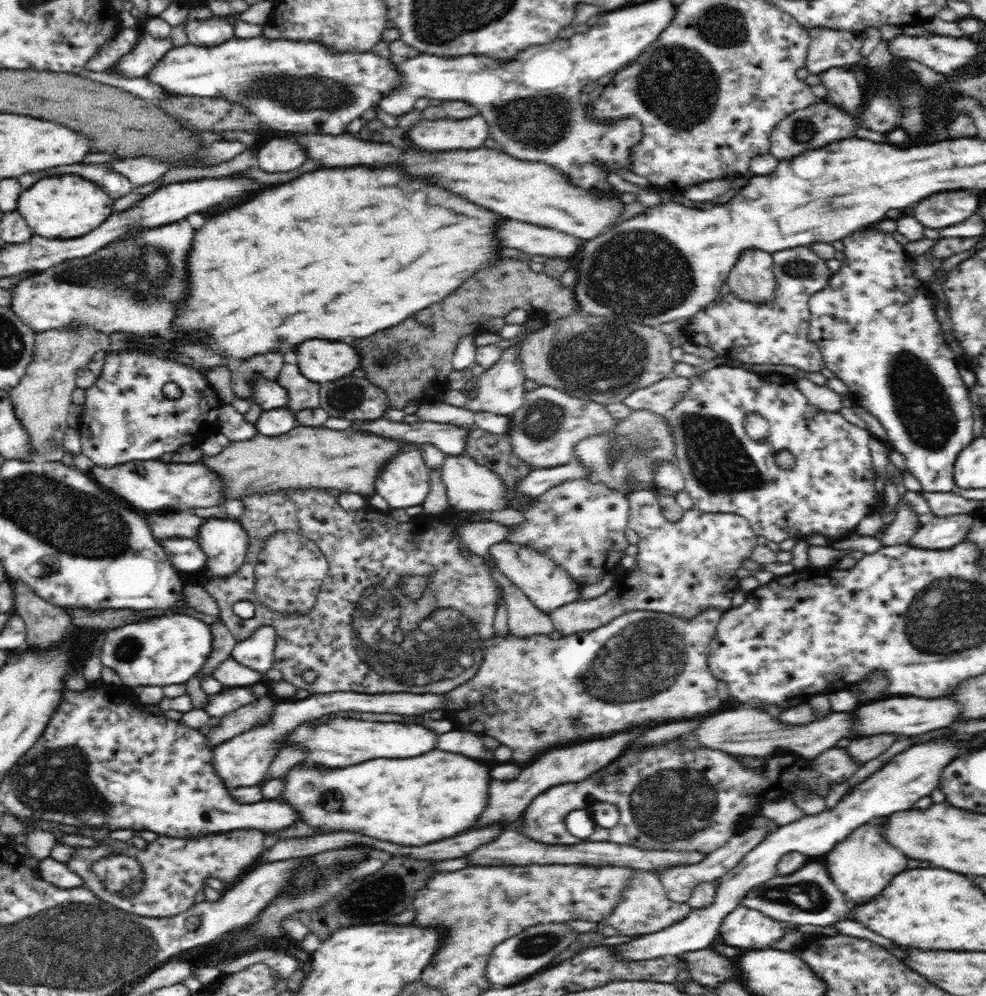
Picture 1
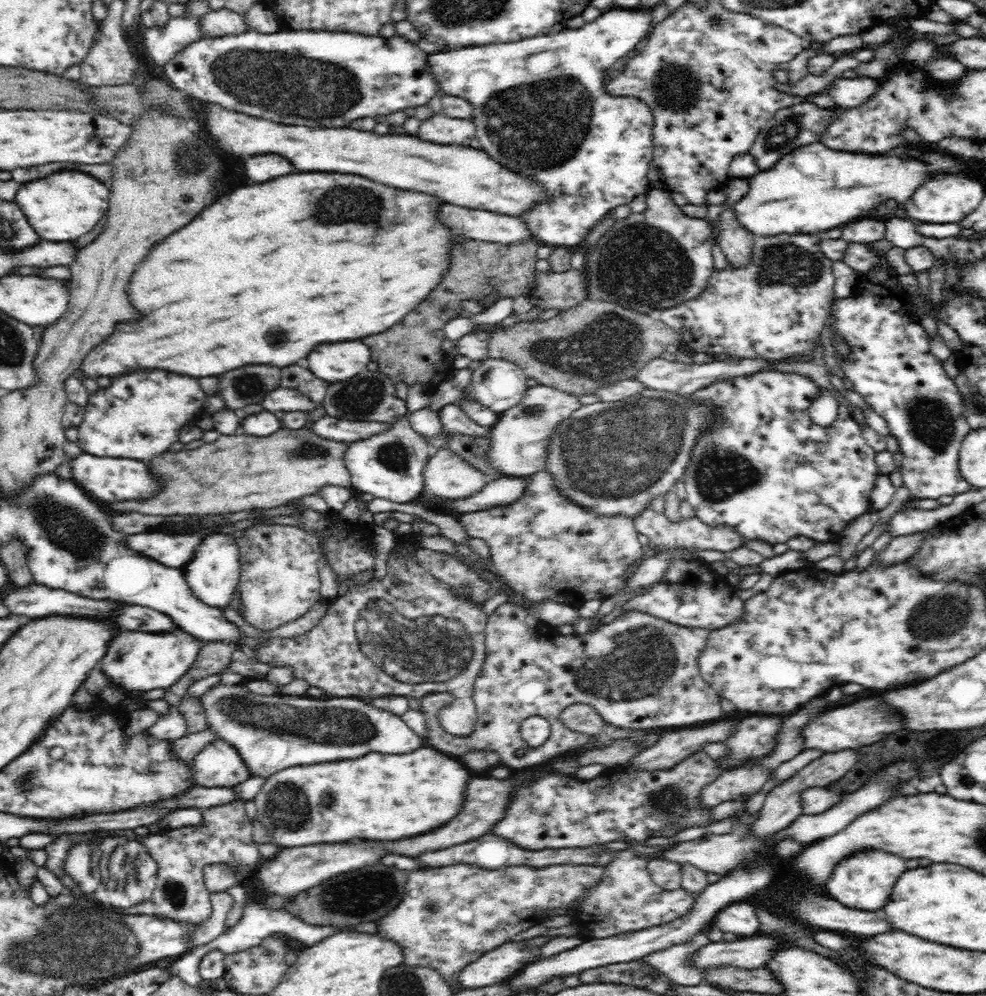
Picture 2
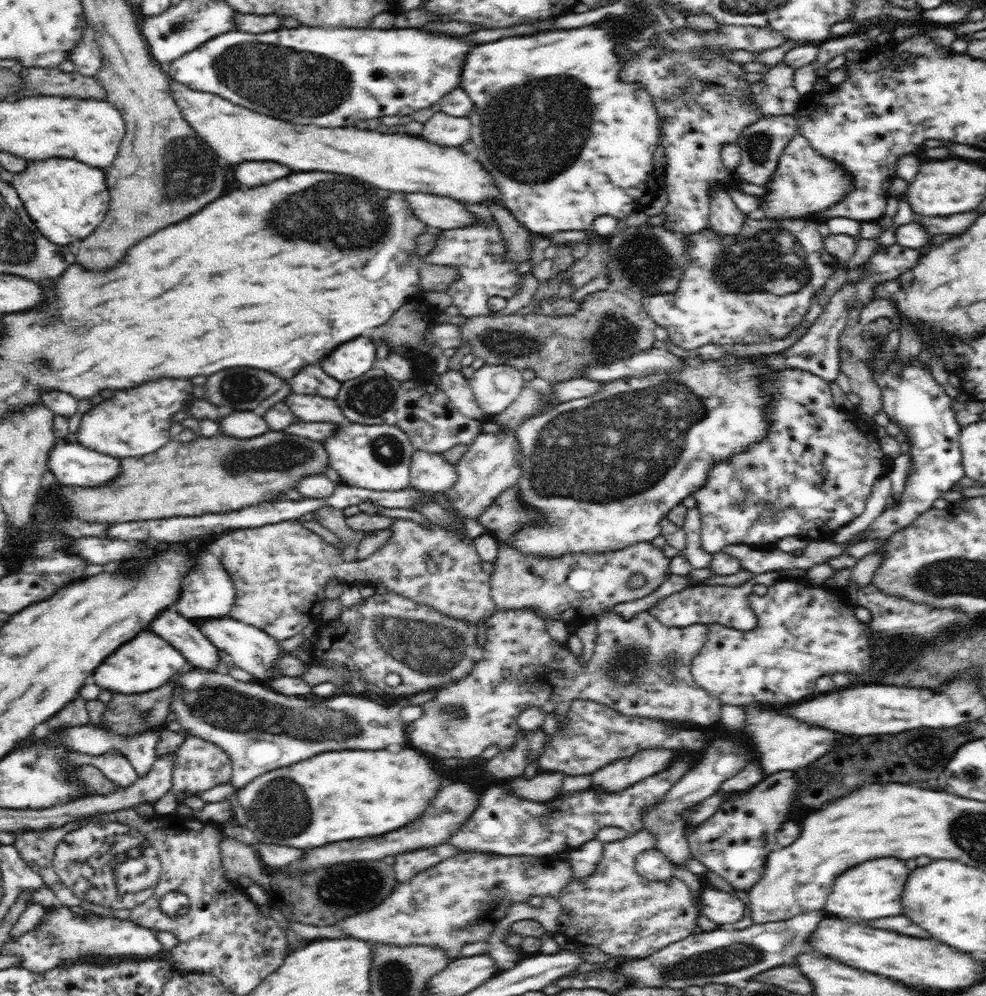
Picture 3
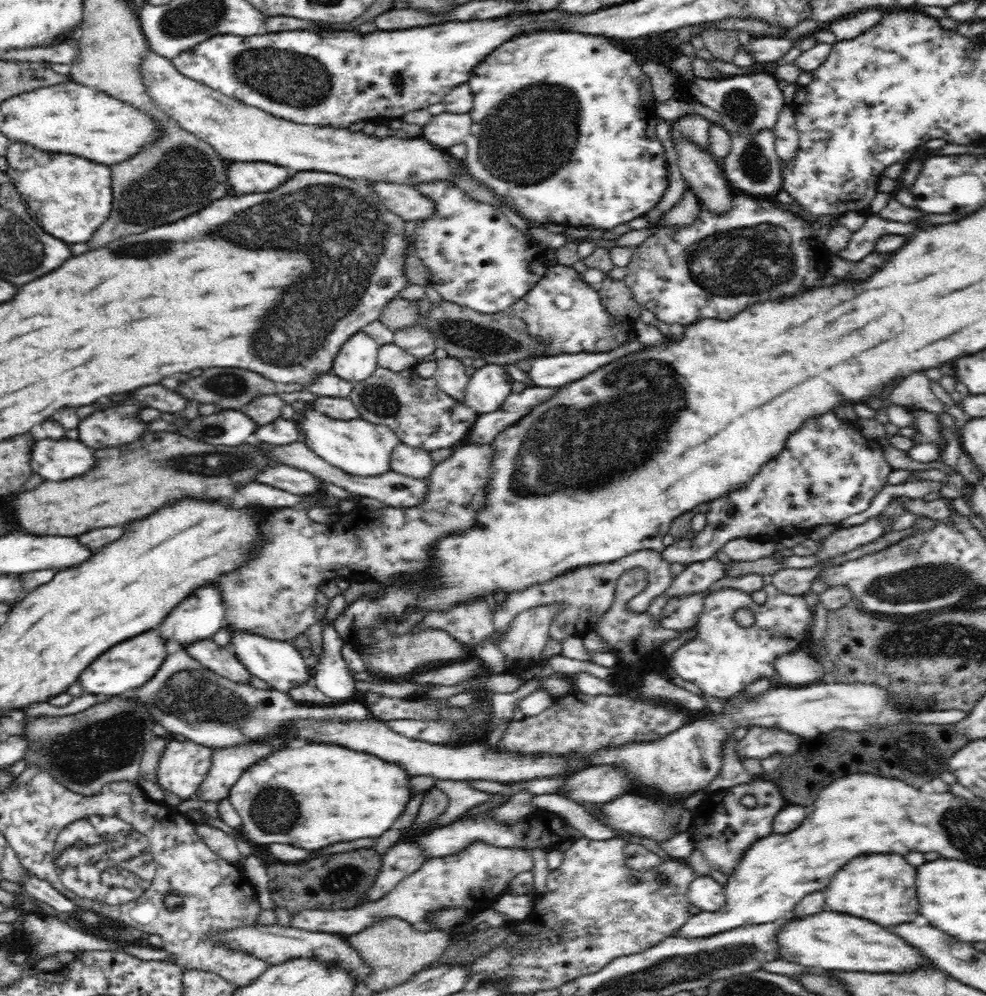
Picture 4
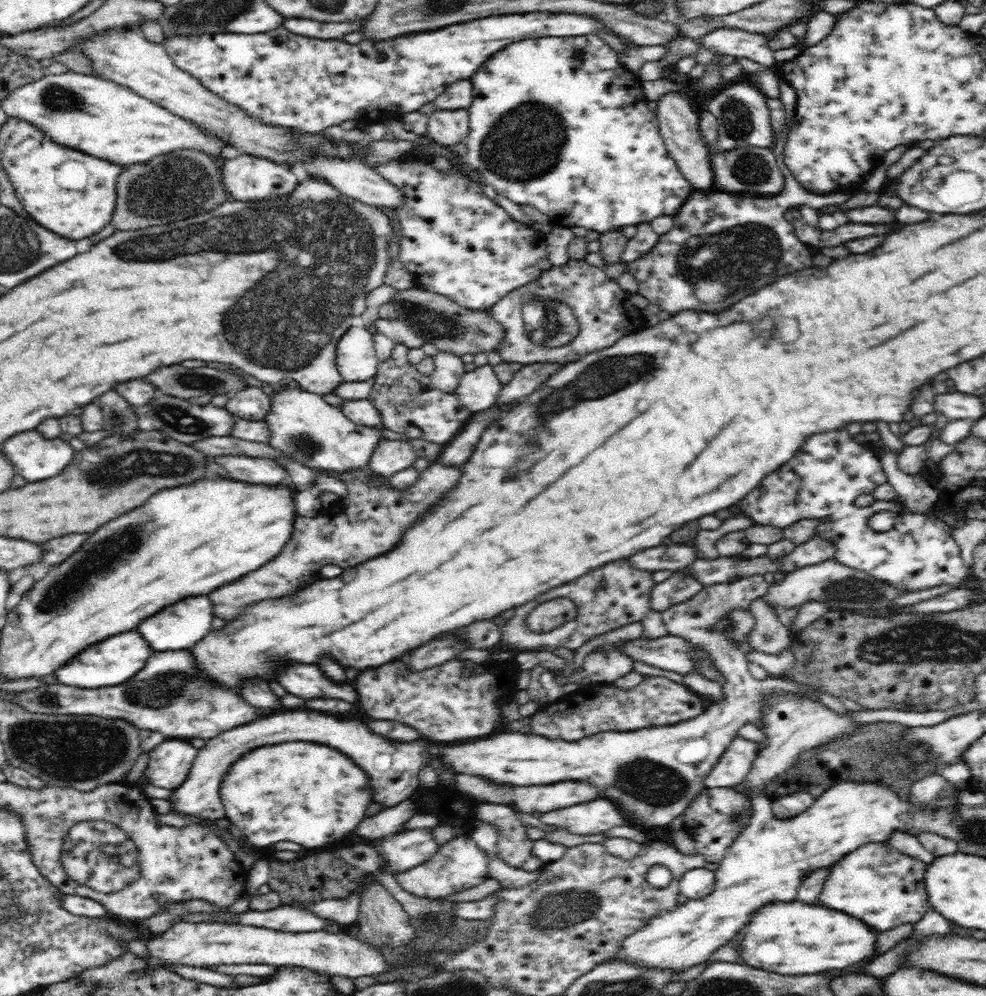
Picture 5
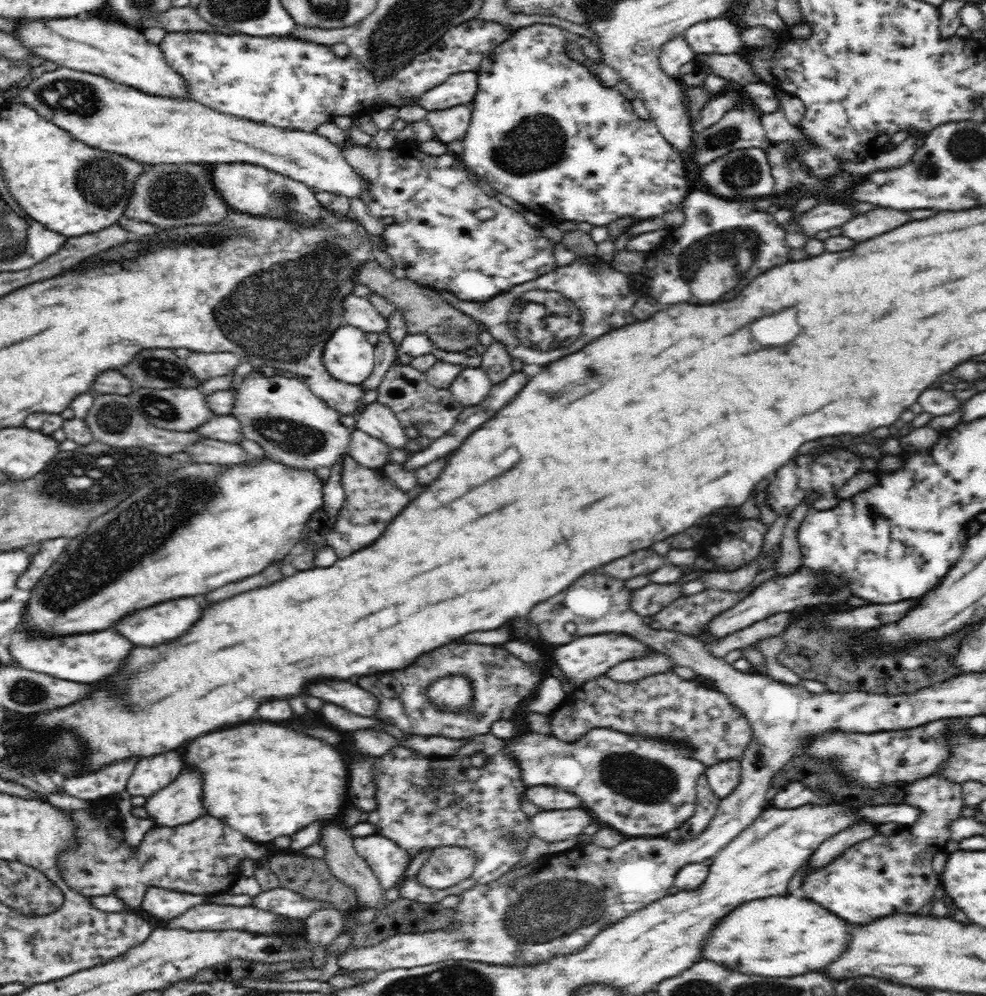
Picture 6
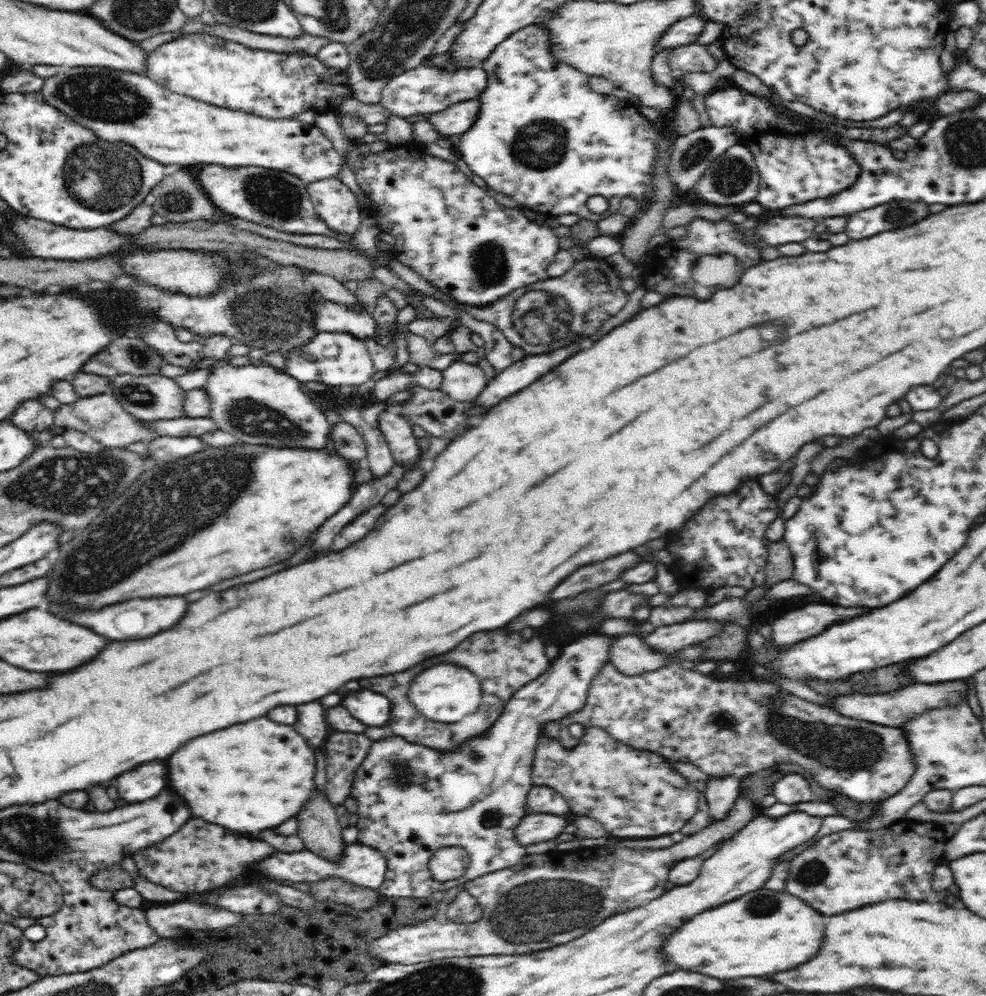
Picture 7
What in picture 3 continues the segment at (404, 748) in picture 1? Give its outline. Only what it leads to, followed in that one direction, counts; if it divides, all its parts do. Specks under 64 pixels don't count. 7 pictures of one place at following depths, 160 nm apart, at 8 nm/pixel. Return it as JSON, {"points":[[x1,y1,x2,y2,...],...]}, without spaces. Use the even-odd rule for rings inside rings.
{"points":[[192,670,186,674,178,673,172,679,177,680,177,685,172,695,171,712,192,735,212,742,227,752,233,765,231,784,236,788,241,789,262,774,308,760,320,752,402,750,409,744,400,706,382,706,374,700,343,693,329,698,288,696,273,691,259,681,238,681,221,671]]}

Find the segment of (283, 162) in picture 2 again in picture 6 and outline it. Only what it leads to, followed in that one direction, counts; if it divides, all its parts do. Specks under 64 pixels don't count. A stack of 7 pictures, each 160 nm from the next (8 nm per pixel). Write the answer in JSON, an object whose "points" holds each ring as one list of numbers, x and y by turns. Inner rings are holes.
{"points":[[218,164,212,170,212,180,218,194,222,194,222,199,229,204,230,207,240,212,248,214,256,214,262,216,273,216,280,218,281,215,287,218,295,218,304,224,312,224,312,222,320,222,320,214,324,214,324,209,320,201,310,192,310,188,303,182,298,182,284,176,283,174,272,170,264,170,262,166,254,166,254,164]]}

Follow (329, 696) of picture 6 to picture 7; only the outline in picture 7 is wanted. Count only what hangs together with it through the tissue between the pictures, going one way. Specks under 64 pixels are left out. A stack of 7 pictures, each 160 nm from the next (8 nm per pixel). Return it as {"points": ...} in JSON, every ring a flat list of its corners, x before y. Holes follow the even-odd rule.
{"points":[[370,690,346,694,342,698,342,706,346,706,366,726,386,726,392,708,388,698]]}

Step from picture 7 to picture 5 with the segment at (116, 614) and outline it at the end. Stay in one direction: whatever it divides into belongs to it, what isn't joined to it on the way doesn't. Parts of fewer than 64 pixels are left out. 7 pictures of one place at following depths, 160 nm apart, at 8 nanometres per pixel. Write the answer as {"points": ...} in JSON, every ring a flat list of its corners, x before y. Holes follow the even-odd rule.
{"points":[[194,596,182,602,176,602,164,608,160,614,148,618,148,622,142,622,138,626,138,632,144,636,144,640,148,640,148,644,154,650,184,650,184,648,192,648,210,632,212,620,214,620,214,610,208,596]]}

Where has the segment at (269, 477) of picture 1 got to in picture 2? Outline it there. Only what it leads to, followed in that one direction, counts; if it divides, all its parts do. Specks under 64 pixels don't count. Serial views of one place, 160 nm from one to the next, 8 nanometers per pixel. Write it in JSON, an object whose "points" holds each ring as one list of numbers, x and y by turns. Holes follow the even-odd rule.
{"points":[[314,423,297,430,282,428,268,437,221,435,213,443,196,450,164,452,150,460,152,471,166,482,164,492,152,500,108,504,118,512,142,512,158,516,174,514,232,514,256,508,278,508,303,496,318,494,325,486,353,490,352,477,346,468,348,442,326,440,312,431]]}

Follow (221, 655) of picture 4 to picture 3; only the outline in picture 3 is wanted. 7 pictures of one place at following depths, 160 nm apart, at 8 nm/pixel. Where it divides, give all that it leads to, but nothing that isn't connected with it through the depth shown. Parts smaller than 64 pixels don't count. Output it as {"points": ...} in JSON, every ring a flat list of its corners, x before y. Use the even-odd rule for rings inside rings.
{"points":[[173,606,164,608,157,613,152,628,160,634,176,650,180,650,188,660,189,665,205,671,221,671,224,664,218,654,218,648,202,634,202,631,185,616,177,612]]}

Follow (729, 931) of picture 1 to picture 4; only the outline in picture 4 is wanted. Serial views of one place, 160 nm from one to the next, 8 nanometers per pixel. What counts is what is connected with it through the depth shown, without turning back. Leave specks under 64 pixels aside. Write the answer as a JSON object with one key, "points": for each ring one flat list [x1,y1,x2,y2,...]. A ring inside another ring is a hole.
{"points":[[710,875,696,876,688,888,687,896,692,906,709,913,724,908,728,900,724,887,720,886]]}

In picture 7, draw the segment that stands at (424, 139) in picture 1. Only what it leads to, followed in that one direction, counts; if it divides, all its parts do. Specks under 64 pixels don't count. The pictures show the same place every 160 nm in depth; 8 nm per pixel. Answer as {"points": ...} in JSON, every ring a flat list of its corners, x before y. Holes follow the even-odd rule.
{"points":[[478,98,457,102,448,106,446,110,423,115,422,120,432,123,443,138,464,134,476,122,479,104]]}

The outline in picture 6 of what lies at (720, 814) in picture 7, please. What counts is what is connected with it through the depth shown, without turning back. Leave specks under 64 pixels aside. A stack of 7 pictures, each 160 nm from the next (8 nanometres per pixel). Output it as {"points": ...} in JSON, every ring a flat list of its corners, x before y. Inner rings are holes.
{"points":[[724,760,705,770,709,787,720,798,726,798,738,786,741,779,741,761]]}

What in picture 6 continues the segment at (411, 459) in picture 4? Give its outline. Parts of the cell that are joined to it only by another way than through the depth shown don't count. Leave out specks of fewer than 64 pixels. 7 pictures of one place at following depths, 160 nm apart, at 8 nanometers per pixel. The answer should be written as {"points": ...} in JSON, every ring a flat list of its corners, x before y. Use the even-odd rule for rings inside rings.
{"points":[[358,429,352,431,349,444,350,457,358,464,374,470,384,470,390,463,390,454,394,452,393,446,382,442]]}

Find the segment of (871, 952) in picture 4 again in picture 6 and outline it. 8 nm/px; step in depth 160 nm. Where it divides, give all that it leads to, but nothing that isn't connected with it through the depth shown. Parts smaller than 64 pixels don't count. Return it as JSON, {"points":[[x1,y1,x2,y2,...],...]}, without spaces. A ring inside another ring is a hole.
{"points":[[793,893,782,898,780,896,762,898,762,900,754,900,736,908,732,914,728,914,728,918,724,918,724,922,720,922,720,926,716,926,716,930,712,930,712,936,704,944,703,958,720,962,742,974,788,976,788,978,822,970,834,960,838,960,850,942,850,926,846,924,846,920,824,910,816,902,798,900,794,896,800,896,800,894]]}

